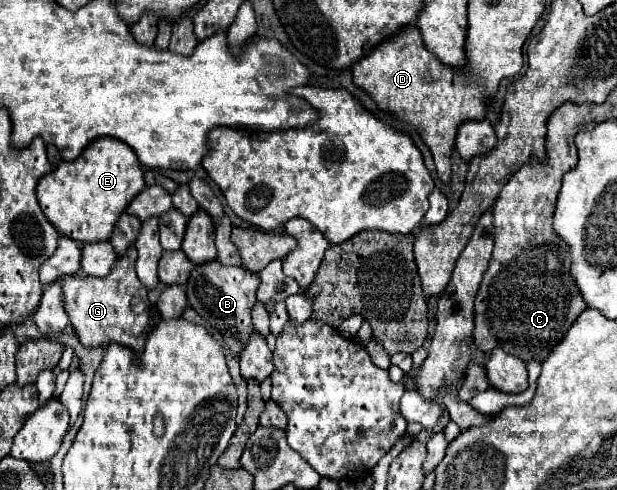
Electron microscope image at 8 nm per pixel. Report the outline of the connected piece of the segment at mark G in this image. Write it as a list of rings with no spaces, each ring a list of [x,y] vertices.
[[[130,245],[130,249],[114,263],[108,277],[62,277],[64,307],[84,347],[120,343],[134,351],[142,351],[146,341],[144,331],[148,331],[150,319],[150,301],[148,289],[138,281],[134,261],[136,247]]]

